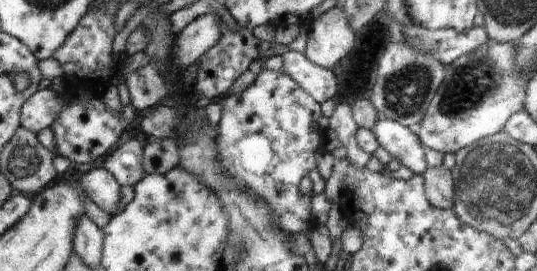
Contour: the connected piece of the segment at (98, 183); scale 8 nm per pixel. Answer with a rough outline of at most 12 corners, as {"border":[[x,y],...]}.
{"border":[[105,167],[78,180],[85,195],[111,216],[117,214],[121,185]]}

